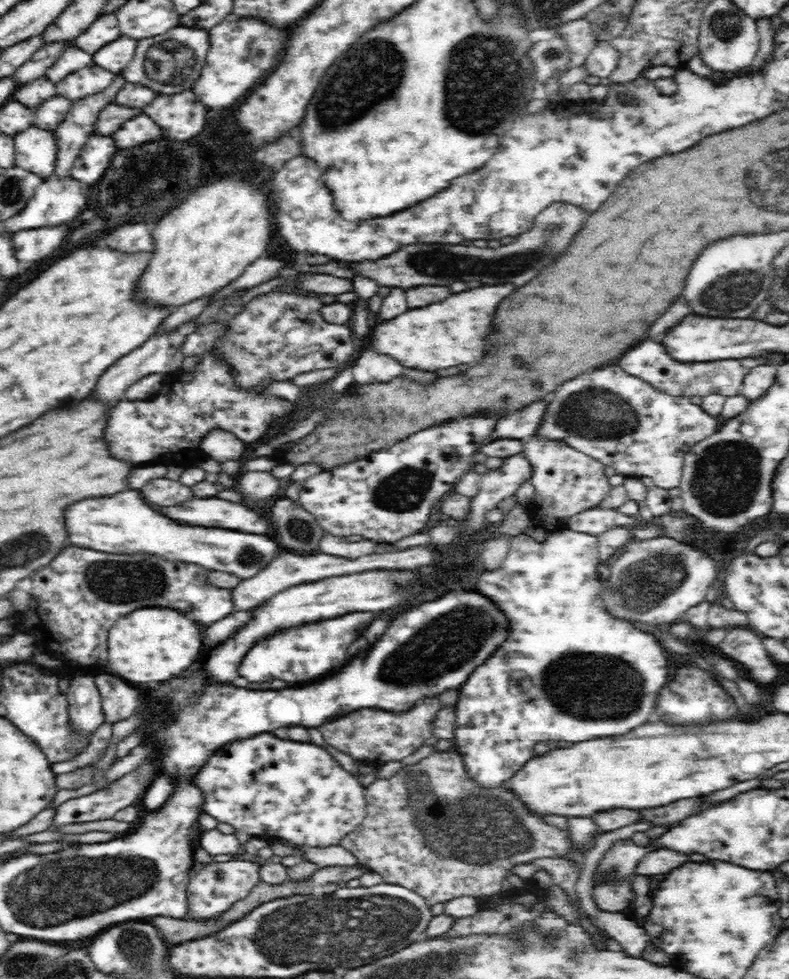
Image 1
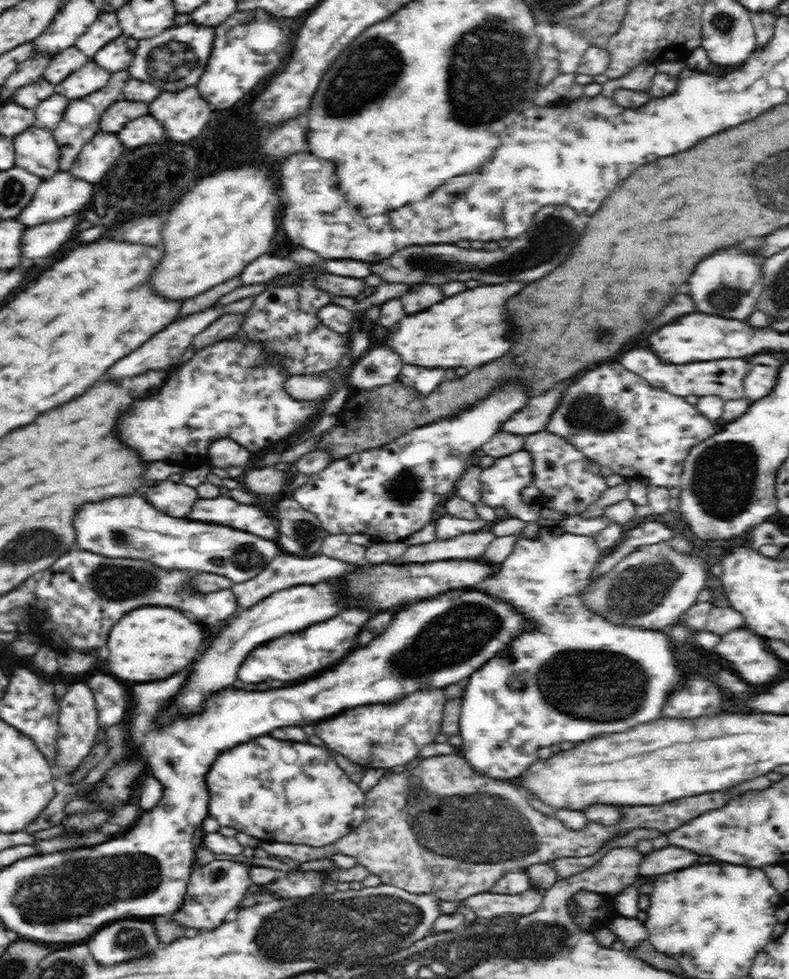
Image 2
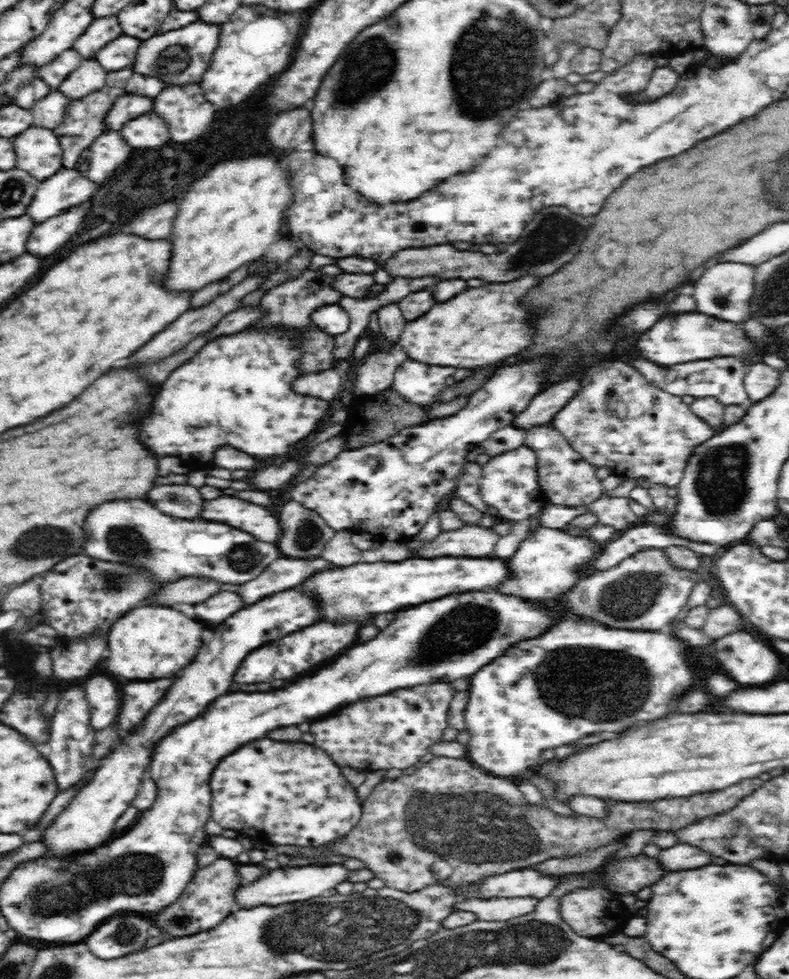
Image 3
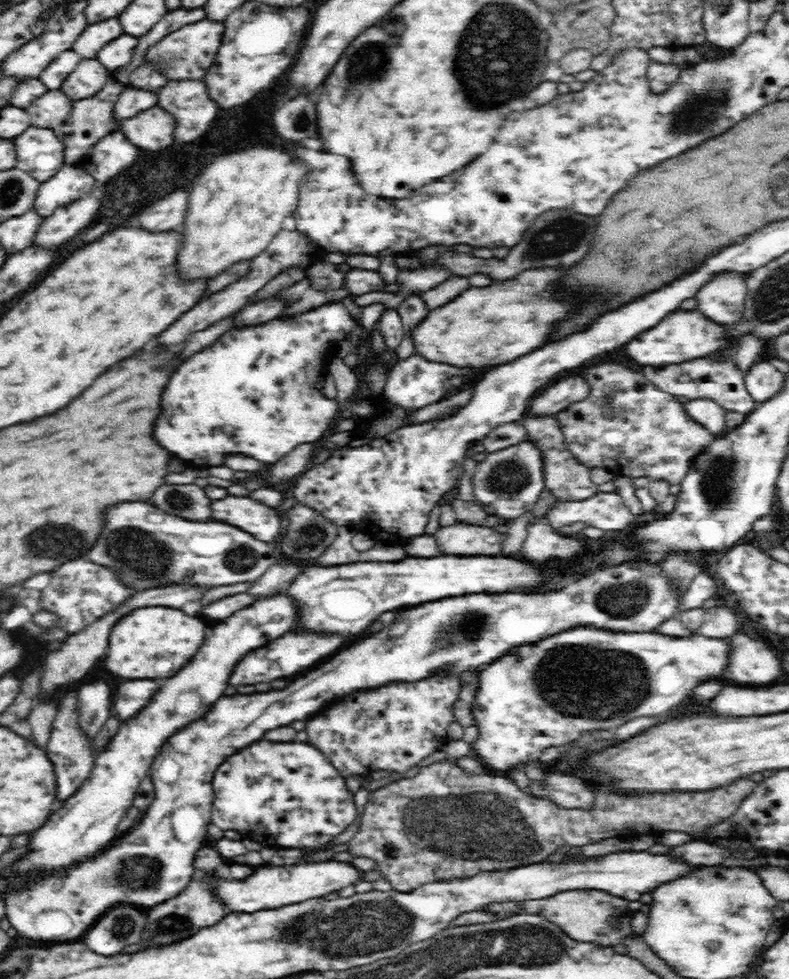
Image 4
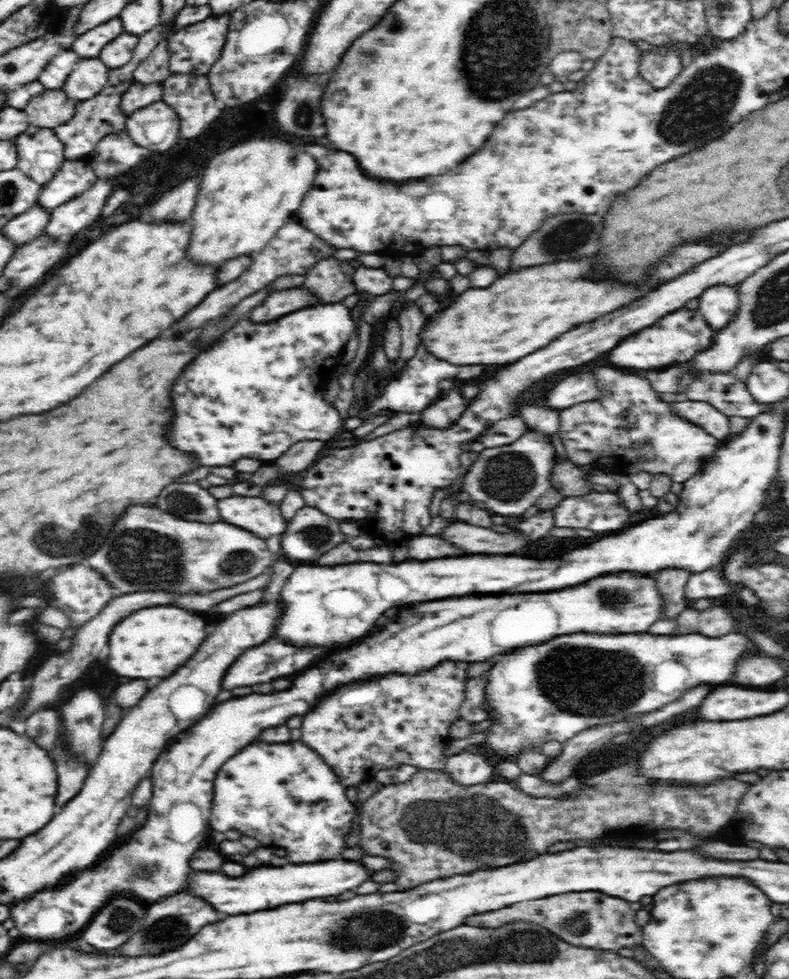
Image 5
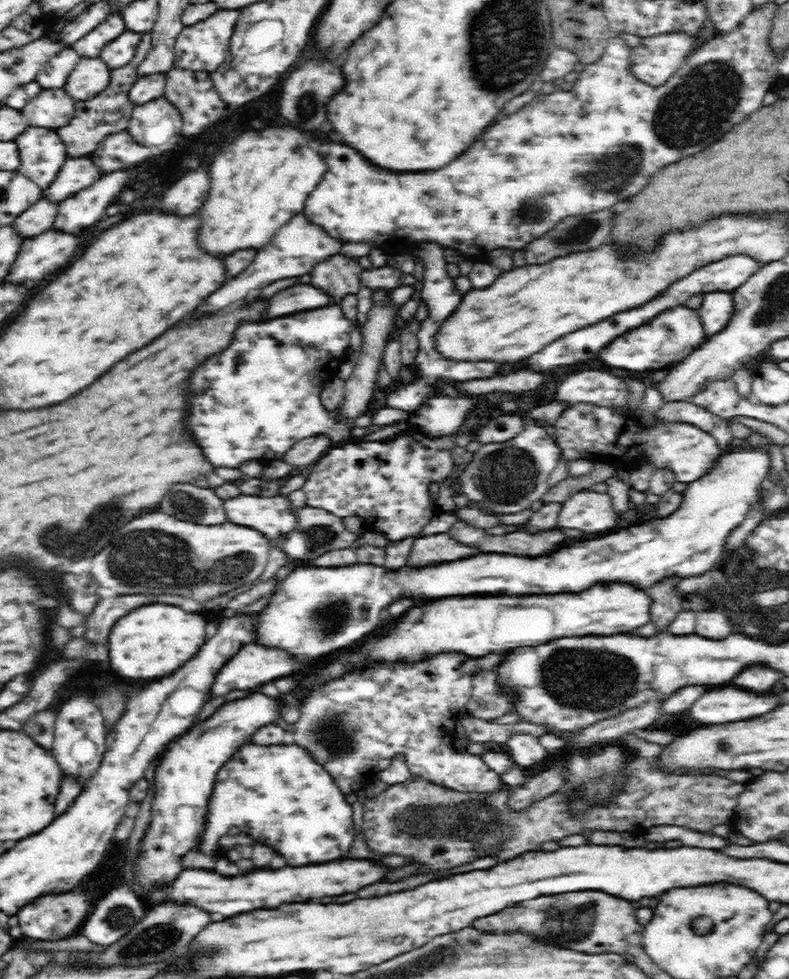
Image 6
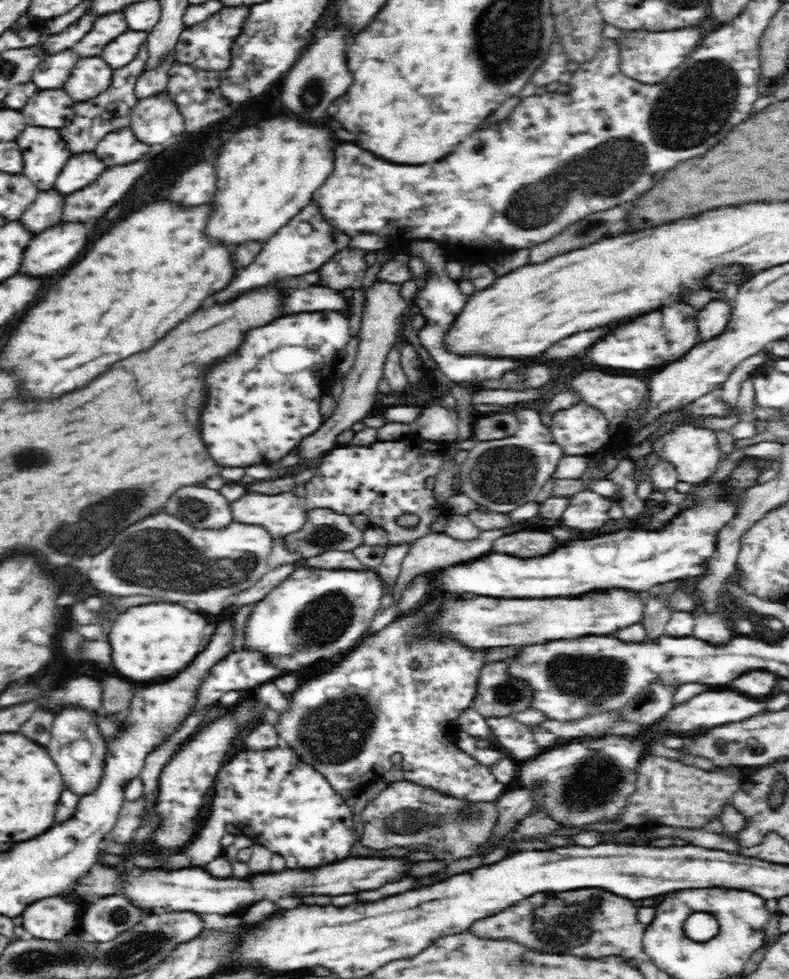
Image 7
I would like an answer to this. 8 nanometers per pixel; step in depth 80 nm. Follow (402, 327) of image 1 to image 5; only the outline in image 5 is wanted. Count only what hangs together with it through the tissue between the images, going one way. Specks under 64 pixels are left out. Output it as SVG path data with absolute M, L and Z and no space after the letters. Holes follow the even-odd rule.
M588 262L524 268L494 280L488 288L470 288L420 330L419 344L434 358L456 366L512 364L544 348L572 326L612 312L642 294L632 292L632 288L612 288L612 284L588 284L588 280L580 280L584 264Z

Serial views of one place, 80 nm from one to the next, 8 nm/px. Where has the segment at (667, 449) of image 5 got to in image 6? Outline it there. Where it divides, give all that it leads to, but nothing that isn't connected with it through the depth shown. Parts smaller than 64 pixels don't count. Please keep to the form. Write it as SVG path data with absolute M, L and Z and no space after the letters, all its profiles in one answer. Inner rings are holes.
M622 378L621 382L626 391L622 406L576 404L560 414L554 426L554 439L564 458L568 461L606 462L616 470L620 470L620 466L634 470L650 464L657 470L672 471L678 482L687 483L707 473L715 458L723 452L717 440L696 425L656 420L656 414L642 420L638 408L644 404L650 385L638 378Z

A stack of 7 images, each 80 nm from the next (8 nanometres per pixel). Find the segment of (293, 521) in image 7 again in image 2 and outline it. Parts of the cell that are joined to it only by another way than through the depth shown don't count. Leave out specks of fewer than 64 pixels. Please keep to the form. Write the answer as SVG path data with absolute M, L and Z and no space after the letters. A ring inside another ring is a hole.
M200 498L192 504L192 510L184 516L186 520L230 526L236 530L244 530L265 539L276 536L276 528L272 520L258 508L238 504L230 498Z

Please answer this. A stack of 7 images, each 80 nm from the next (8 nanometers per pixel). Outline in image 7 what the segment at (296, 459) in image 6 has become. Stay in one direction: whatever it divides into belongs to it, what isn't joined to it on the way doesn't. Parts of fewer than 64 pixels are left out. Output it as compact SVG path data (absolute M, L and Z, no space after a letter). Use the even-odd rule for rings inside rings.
M374 282L370 286L370 292L365 294L366 308L361 317L361 327L357 336L359 344L354 364L346 378L343 379L342 394L337 402L332 415L322 424L320 430L316 430L312 436L304 438L298 448L298 460L310 462L322 456L324 452L338 446L336 436L343 430L350 429L356 422L362 421L369 416L378 399L378 382L383 378L383 366L390 347L397 344L397 334L402 330L402 312L406 308L406 300L400 293L400 285L388 284L387 282Z

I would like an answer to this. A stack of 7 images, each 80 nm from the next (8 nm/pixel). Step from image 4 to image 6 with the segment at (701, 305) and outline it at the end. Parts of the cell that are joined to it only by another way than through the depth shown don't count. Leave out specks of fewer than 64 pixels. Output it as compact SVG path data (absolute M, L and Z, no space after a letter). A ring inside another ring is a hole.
M706 292L702 296L700 318L708 334L720 332L734 314L734 298L730 292Z

